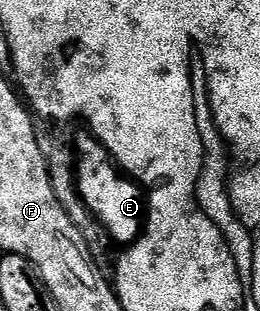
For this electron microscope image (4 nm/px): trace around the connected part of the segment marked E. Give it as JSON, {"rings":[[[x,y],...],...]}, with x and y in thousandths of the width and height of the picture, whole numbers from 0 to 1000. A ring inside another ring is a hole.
{"rings":[[[327,428],[312,447],[312,498],[288,511],[296,611],[308,617],[319,659],[362,701],[392,717],[438,785],[462,788],[477,807],[512,807],[527,781],[546,781],[554,752],[581,740],[588,720],[588,598],[581,582],[542,576],[465,511],[450,511],[450,486],[404,460],[404,447],[358,441]]]}

